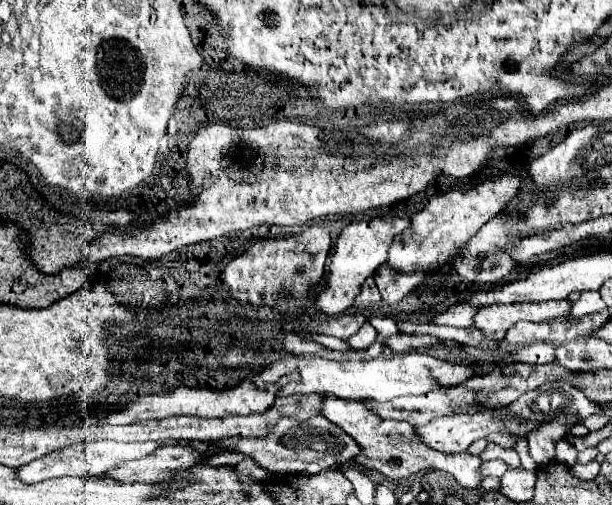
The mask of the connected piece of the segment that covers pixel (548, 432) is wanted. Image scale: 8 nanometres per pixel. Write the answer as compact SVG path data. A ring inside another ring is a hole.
M563 416L547 420L539 428L527 432L529 452L535 462L539 462L541 466L545 466L545 462L551 462L555 456L555 442L569 434L569 428L577 422L581 422L581 416Z

